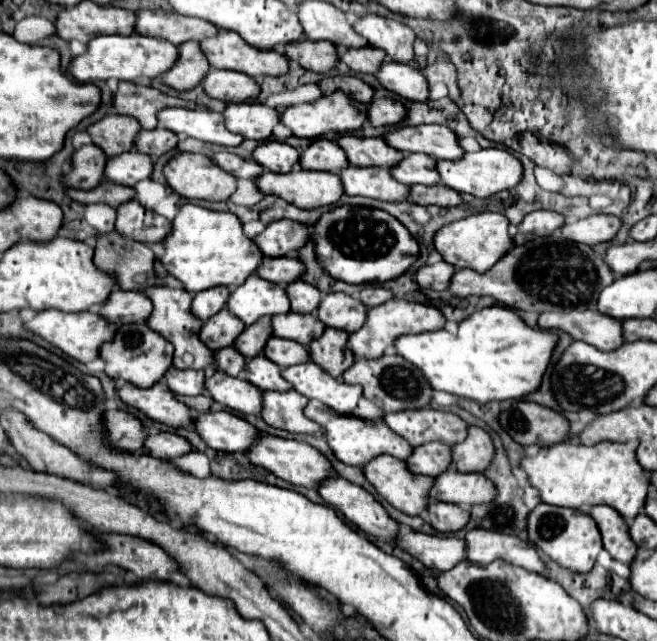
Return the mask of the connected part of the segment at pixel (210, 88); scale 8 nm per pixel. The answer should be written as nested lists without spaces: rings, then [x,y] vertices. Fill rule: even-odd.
[[[210,68],[206,78],[202,80],[202,86],[210,98],[232,102],[234,98],[250,100],[254,98],[258,90],[258,82],[246,74],[238,74],[234,70],[216,70]]]

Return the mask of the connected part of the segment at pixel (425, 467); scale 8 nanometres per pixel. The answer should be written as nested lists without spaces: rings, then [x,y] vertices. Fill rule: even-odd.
[[[428,442],[422,446],[416,446],[406,458],[406,466],[414,474],[426,474],[426,476],[438,476],[450,466],[450,446],[442,442]]]

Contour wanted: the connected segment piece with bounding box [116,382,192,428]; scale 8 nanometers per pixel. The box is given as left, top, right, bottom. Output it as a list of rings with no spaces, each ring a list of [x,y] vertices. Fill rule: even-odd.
[[[158,382],[150,388],[138,388],[134,384],[124,384],[116,388],[116,394],[120,396],[124,404],[144,412],[148,418],[162,422],[166,426],[180,428],[192,422],[188,406],[178,402],[164,382]]]

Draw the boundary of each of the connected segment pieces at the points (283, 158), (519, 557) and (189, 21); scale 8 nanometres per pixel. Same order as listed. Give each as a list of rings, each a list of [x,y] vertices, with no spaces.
[[[278,140],[262,142],[252,152],[252,158],[270,172],[290,172],[292,166],[298,162],[298,156],[300,152],[296,148]]]
[[[474,528],[466,532],[464,542],[466,542],[468,562],[490,564],[496,558],[504,558],[506,562],[522,566],[532,572],[544,570],[544,564],[536,554],[534,546],[530,546],[528,542],[522,542],[518,536]]]
[[[138,10],[134,32],[144,36],[164,38],[174,46],[180,46],[182,42],[188,42],[188,40],[202,40],[206,36],[212,36],[216,32],[216,26],[206,20],[182,16],[176,12]]]

